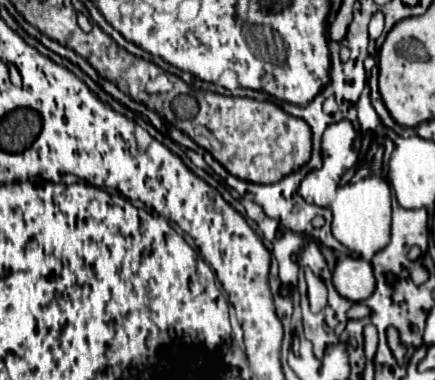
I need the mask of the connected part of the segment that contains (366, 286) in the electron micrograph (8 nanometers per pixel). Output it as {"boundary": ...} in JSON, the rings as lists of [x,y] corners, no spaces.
{"boundary":[[[346,256],[338,260],[334,274],[332,274],[334,288],[342,298],[348,298],[350,302],[362,302],[374,292],[374,274],[372,266],[362,258]]]}

